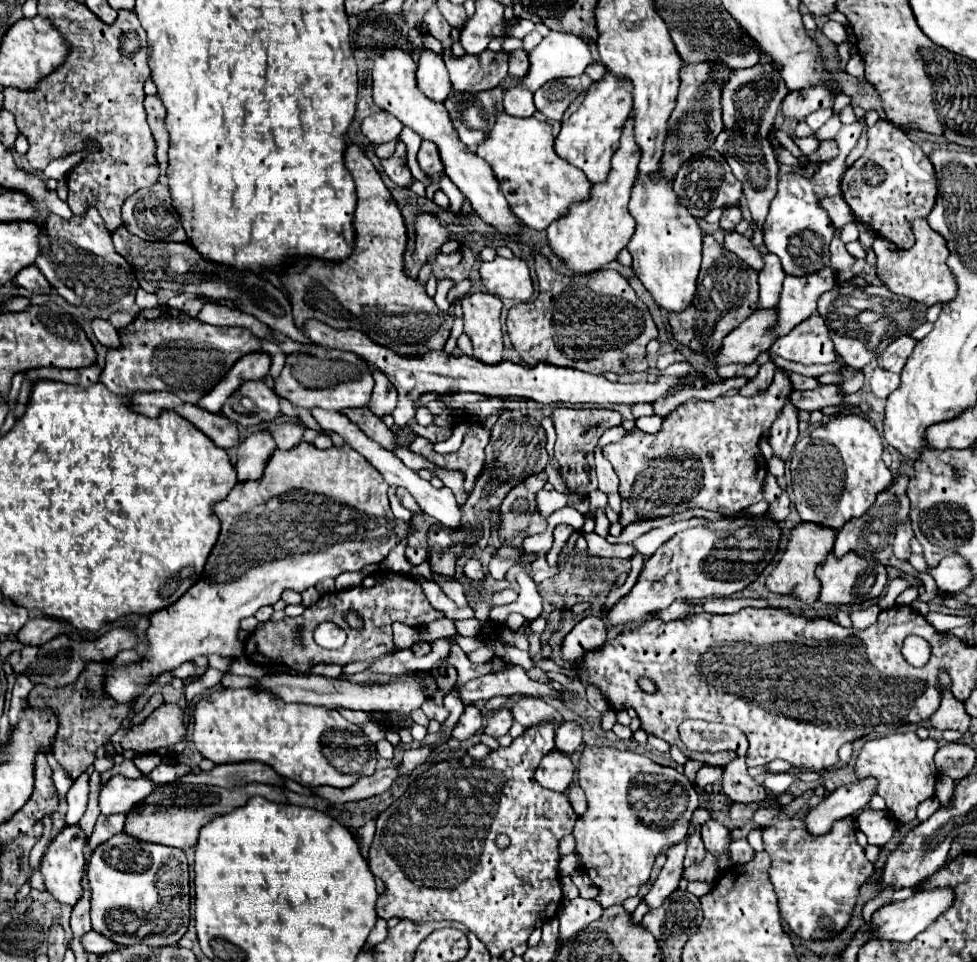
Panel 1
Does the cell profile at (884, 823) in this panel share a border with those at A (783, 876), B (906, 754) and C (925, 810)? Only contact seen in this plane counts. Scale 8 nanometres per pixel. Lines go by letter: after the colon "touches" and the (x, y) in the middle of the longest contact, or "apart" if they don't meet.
A: touches (854, 823)
B: touches (892, 815)
C: apart

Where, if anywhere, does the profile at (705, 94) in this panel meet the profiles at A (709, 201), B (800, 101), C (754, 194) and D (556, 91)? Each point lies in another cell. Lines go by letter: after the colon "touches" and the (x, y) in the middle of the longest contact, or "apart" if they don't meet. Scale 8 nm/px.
A: touches (689, 159)
B: apart
C: touches (721, 107)
D: apart

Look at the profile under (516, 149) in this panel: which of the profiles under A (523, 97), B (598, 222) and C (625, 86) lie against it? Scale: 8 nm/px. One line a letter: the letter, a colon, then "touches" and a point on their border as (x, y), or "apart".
A: touches (516, 115)
B: touches (569, 206)
C: touches (571, 163)

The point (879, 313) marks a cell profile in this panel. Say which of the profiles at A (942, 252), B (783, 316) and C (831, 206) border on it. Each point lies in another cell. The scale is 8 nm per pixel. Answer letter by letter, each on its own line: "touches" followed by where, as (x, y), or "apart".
A: touches (905, 295)
B: touches (820, 295)
C: apart

